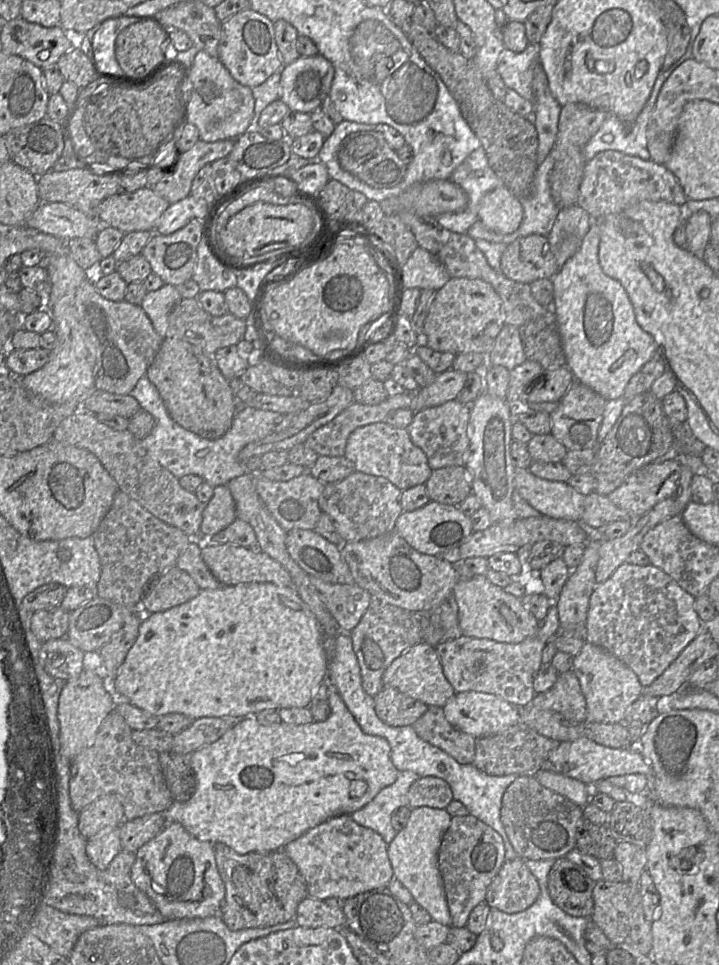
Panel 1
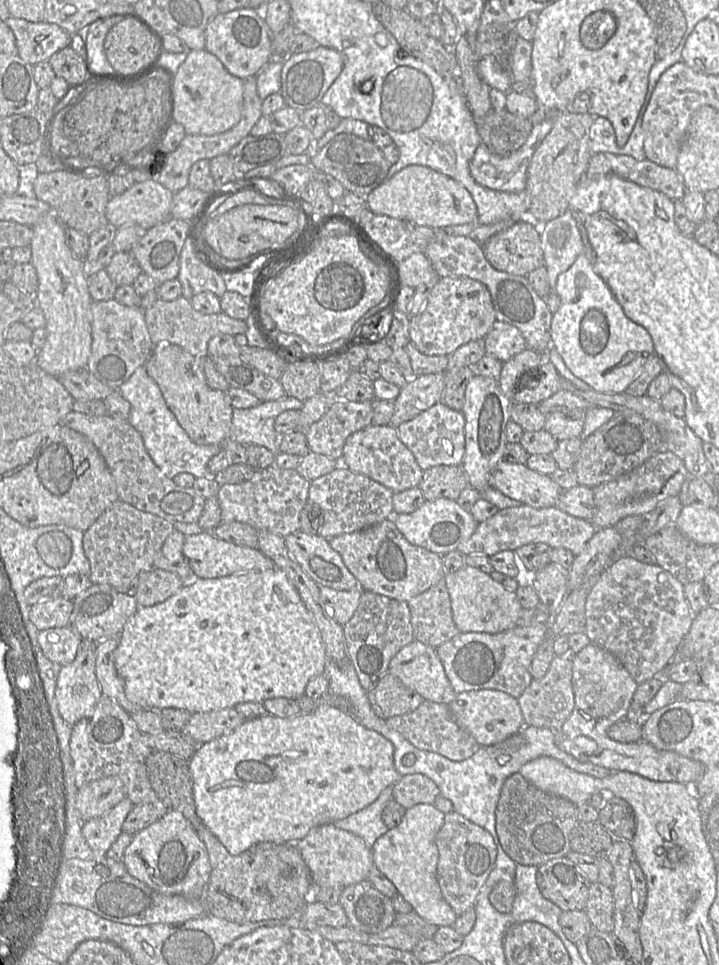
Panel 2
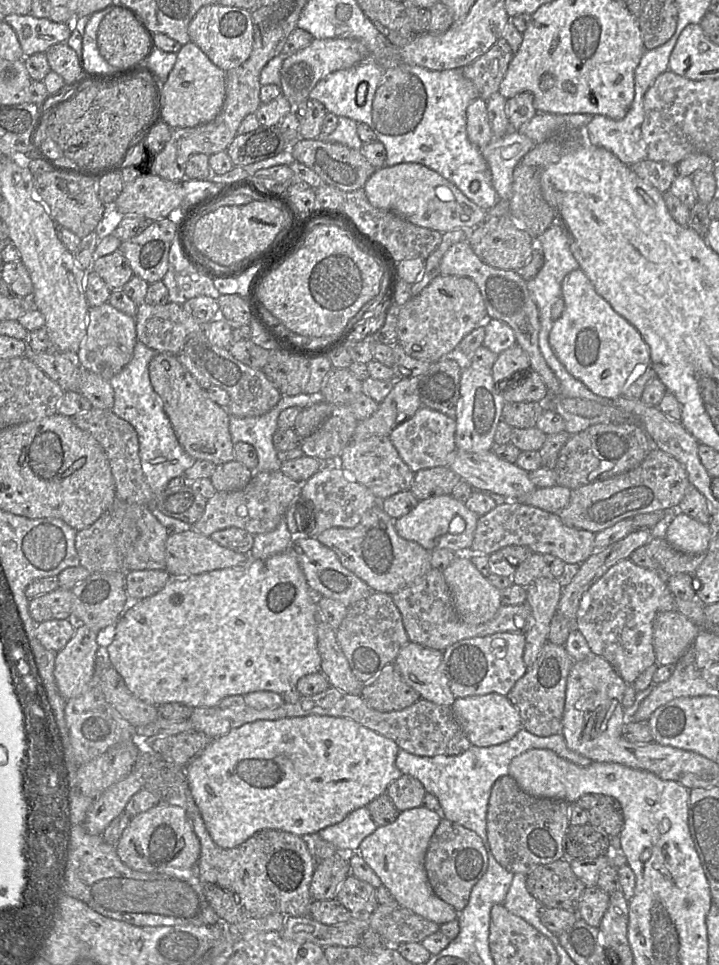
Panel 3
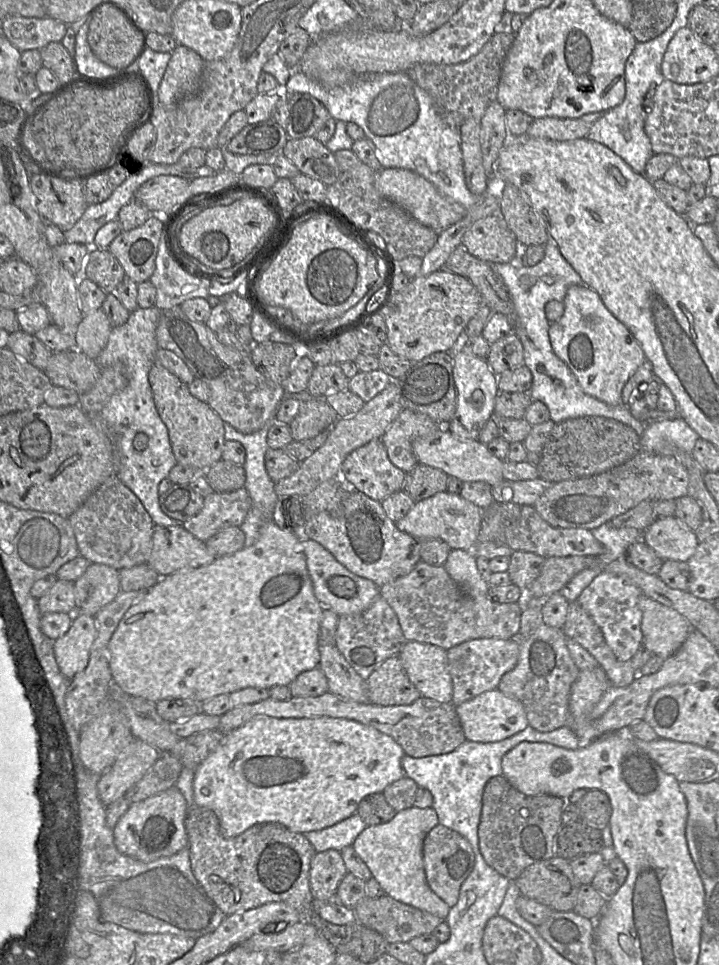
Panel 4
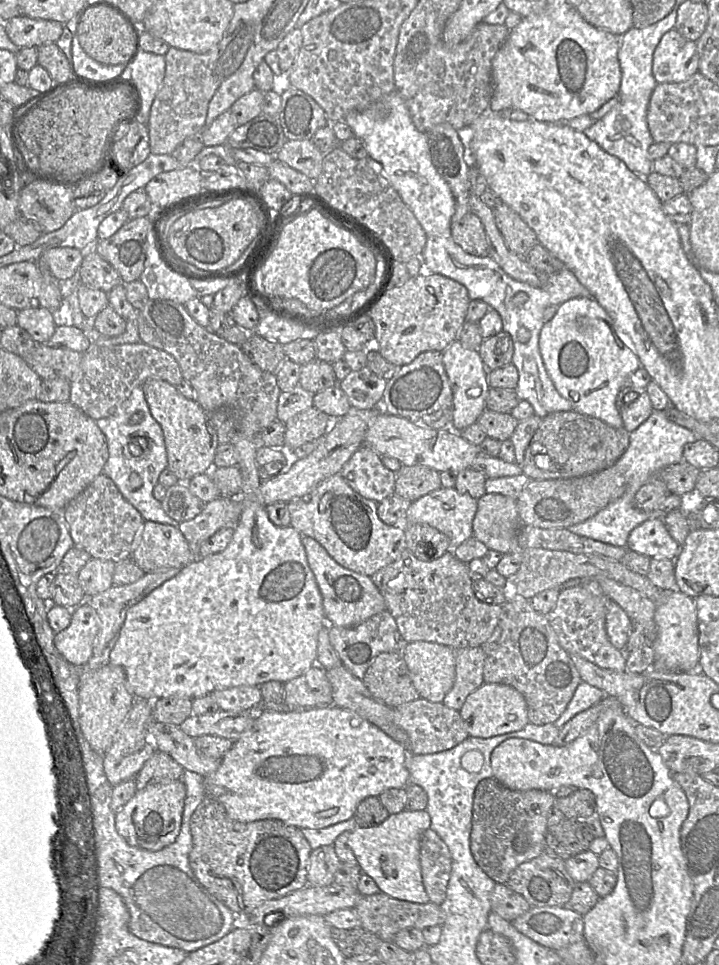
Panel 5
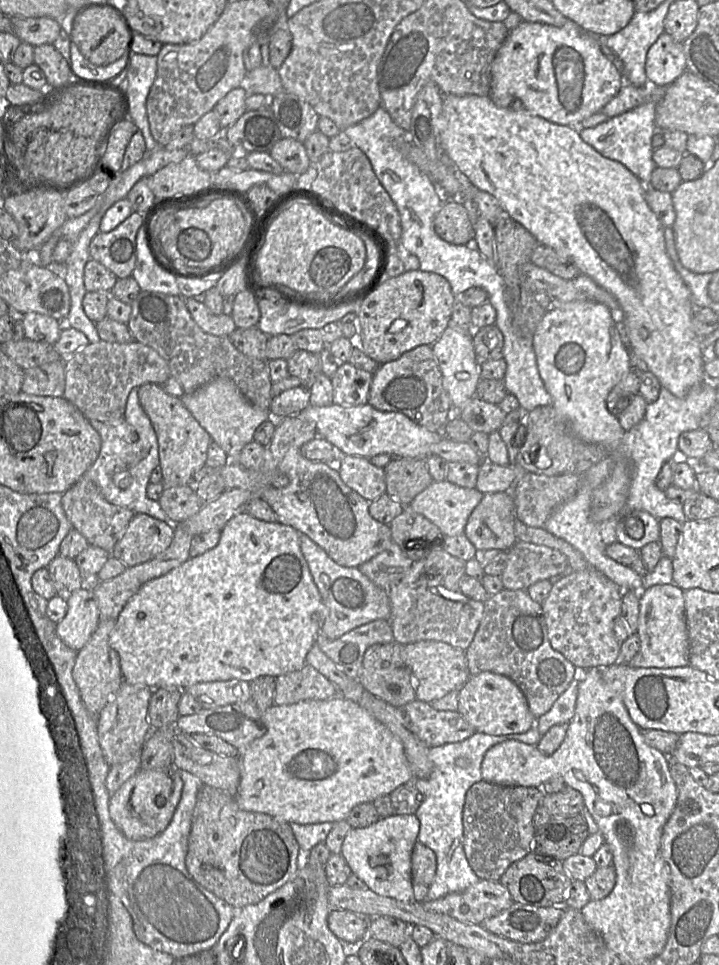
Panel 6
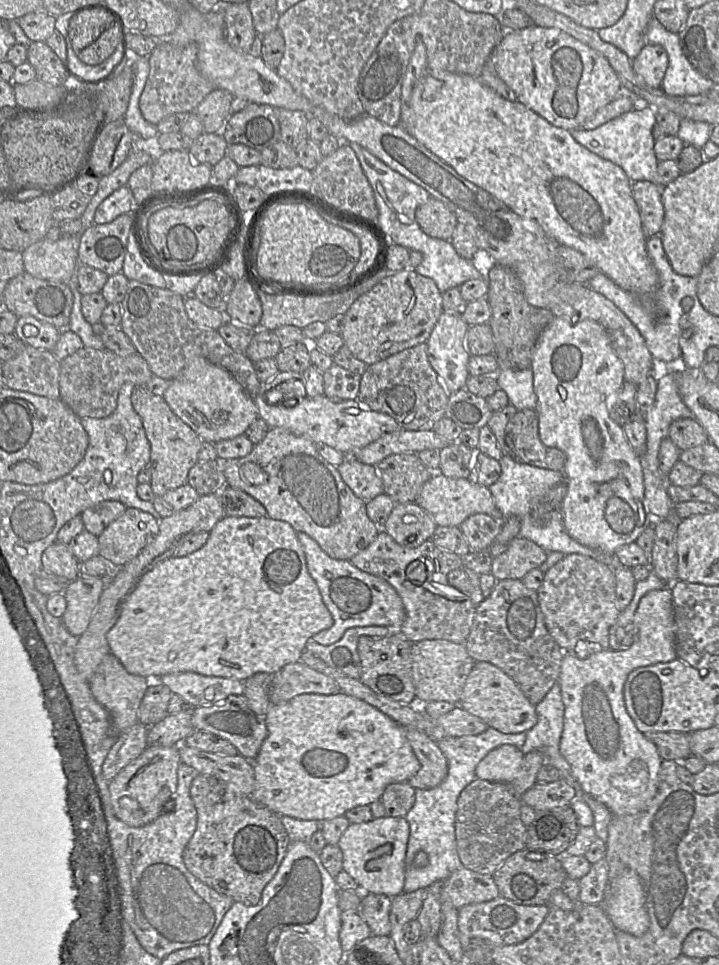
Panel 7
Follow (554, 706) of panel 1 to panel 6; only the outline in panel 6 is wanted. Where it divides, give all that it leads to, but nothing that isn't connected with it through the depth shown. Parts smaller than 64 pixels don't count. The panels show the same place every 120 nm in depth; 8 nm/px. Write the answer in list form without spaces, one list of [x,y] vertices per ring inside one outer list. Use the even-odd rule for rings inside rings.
[[[504,588],[484,602],[483,617],[465,653],[471,676],[487,671],[508,677],[524,694],[529,710],[535,718],[549,711],[556,699],[581,673],[566,657],[552,648],[542,606],[533,601],[526,590]]]

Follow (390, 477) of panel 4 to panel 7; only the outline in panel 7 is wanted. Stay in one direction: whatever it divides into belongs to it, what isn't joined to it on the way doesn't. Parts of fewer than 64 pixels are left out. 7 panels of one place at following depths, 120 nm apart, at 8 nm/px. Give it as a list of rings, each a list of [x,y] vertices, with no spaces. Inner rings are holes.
[[[346,457],[337,468],[343,481],[360,499],[369,501],[383,493],[383,483],[376,466]]]

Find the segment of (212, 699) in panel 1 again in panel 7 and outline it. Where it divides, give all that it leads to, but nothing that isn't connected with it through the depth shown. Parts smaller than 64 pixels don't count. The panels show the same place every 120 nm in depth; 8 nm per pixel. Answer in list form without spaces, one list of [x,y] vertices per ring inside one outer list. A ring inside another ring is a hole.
[[[200,356],[190,360],[181,373],[170,381],[163,398],[180,419],[190,426],[203,441],[210,443],[244,434],[250,424],[259,418],[259,411],[253,397],[245,391],[234,376],[226,369]],[[224,517],[209,532],[206,544],[185,557],[167,558],[139,579],[122,606],[115,625],[106,635],[110,651],[131,674],[148,679],[159,679],[167,674],[193,672],[204,676],[216,676],[245,681],[256,673],[274,674],[285,665],[300,661],[306,644],[315,634],[328,629],[333,618],[323,603],[319,589],[310,576],[305,554],[293,527],[281,520],[265,517]]]

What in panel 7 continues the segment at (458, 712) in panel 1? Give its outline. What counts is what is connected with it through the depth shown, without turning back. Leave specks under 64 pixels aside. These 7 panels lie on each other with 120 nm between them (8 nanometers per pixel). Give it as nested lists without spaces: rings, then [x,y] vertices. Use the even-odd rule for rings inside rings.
[[[475,662],[461,695],[459,706],[504,734],[527,732],[537,723],[536,709],[517,684],[501,669],[488,662]]]

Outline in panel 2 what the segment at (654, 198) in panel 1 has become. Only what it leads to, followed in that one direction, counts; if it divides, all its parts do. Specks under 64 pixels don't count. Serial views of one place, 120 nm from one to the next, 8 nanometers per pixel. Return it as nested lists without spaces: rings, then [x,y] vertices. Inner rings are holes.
[[[610,152],[593,154],[586,176],[592,178],[609,173],[661,192],[671,200],[681,200],[686,192],[679,174],[673,168],[662,167],[647,158],[638,161],[629,155]]]

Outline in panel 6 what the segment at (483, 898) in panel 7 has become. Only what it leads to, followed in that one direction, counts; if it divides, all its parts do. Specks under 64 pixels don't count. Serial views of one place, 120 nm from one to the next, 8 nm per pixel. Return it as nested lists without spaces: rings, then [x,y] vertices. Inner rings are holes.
[[[479,879],[461,892],[436,900],[425,900],[425,910],[448,915],[470,924],[480,924],[514,903],[509,891],[499,881]]]

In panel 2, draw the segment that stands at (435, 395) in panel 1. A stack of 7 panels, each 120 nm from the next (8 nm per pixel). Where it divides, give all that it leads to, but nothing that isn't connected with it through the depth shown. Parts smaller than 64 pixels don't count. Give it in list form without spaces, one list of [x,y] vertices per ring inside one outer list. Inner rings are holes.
[[[444,373],[412,377],[401,388],[394,402],[390,425],[397,428],[441,401],[444,390]]]

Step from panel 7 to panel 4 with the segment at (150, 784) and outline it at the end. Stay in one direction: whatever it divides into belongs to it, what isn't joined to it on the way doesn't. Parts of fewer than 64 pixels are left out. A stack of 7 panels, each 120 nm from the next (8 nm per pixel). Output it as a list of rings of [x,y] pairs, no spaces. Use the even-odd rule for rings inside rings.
[[[175,786],[130,804],[128,810],[113,828],[114,843],[117,850],[143,862],[151,862],[177,853],[188,846],[185,830],[187,812],[186,800]]]

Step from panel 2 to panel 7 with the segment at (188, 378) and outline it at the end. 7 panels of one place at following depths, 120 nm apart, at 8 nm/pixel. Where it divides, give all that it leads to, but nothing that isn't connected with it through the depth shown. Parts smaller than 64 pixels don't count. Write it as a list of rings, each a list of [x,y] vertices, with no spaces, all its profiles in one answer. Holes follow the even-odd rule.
[[[145,386],[134,388],[131,402],[142,419],[150,443],[151,454],[148,466],[151,470],[151,481],[149,484],[154,494],[160,496],[185,485],[190,469],[199,461],[198,454],[203,440],[172,411],[163,396],[151,393]]]

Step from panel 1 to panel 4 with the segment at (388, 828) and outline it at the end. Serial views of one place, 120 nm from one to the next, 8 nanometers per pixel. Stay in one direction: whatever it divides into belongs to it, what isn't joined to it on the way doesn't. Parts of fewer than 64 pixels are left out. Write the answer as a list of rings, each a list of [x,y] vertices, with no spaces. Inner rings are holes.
[[[354,813],[350,817],[322,830],[302,833],[315,851],[323,852],[329,849],[339,852],[347,846],[352,846],[357,836],[367,827],[361,817]]]

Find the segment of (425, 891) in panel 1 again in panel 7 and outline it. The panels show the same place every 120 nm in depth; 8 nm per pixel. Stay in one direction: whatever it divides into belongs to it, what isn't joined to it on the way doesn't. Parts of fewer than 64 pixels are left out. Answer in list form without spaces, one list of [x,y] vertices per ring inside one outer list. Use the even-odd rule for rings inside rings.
[[[381,817],[350,824],[338,846],[343,853],[343,870],[358,884],[359,891],[394,897],[403,892],[405,858],[410,826],[405,817]]]

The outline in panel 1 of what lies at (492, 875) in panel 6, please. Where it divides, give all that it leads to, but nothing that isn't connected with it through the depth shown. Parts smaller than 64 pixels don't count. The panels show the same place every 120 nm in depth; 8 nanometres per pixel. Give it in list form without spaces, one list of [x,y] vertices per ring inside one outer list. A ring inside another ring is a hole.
[[[519,776],[502,798],[501,822],[518,857],[523,860],[563,858],[575,848],[583,808],[542,786],[534,776]]]

